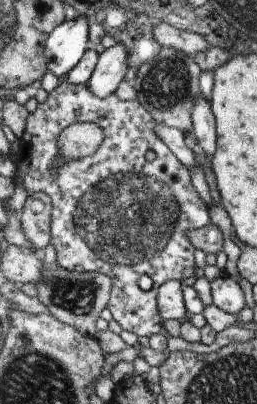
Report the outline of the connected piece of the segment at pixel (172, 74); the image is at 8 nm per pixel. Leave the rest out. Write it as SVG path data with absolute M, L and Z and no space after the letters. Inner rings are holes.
M161 47L161 55L141 63L135 73L132 86L135 89L135 100L157 124L175 128L185 133L191 130L191 109L193 99L199 95L198 78L200 69L191 57L169 47Z

